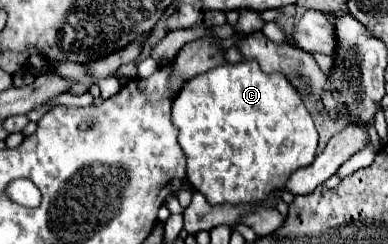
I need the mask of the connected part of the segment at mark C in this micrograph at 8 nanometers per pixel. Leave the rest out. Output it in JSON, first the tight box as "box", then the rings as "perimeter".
{"box":[172,59,318,205],"perimeter":[[[254,59],[220,65],[190,79],[172,103],[172,123],[180,131],[178,143],[186,155],[188,181],[210,205],[262,201],[274,187],[284,185],[296,169],[312,165],[316,157],[318,131],[300,93],[282,73],[268,75]]]}

